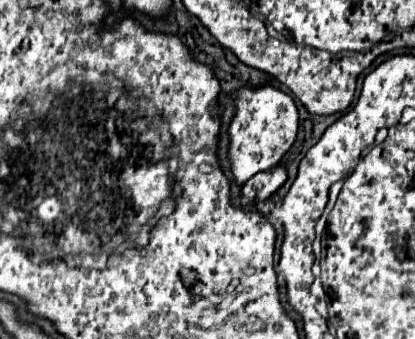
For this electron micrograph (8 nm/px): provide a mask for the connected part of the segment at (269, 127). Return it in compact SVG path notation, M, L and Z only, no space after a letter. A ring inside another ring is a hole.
M272 86L258 88L258 90L252 90L252 88L238 90L236 110L238 112L230 124L228 158L230 158L236 182L244 184L256 172L264 172L278 166L282 156L290 150L298 132L298 110L294 106L294 100L288 94Z

